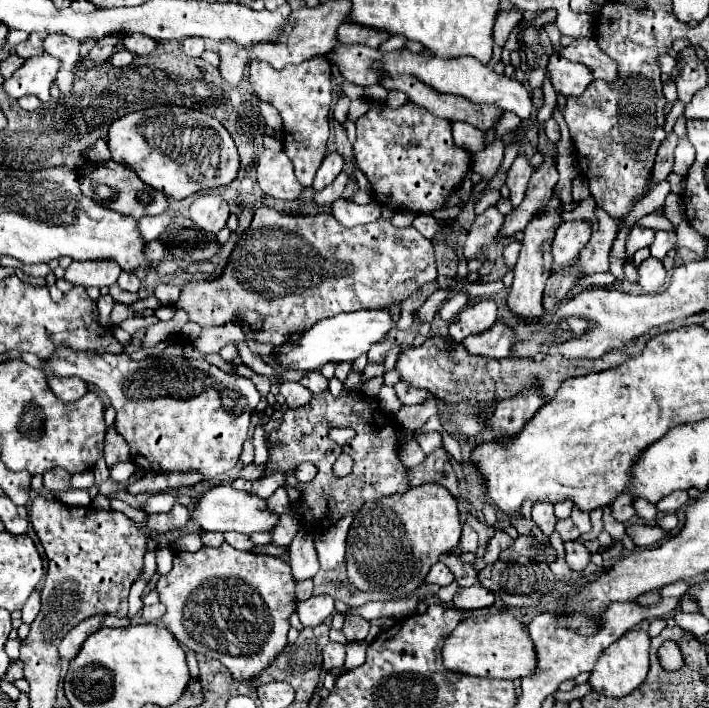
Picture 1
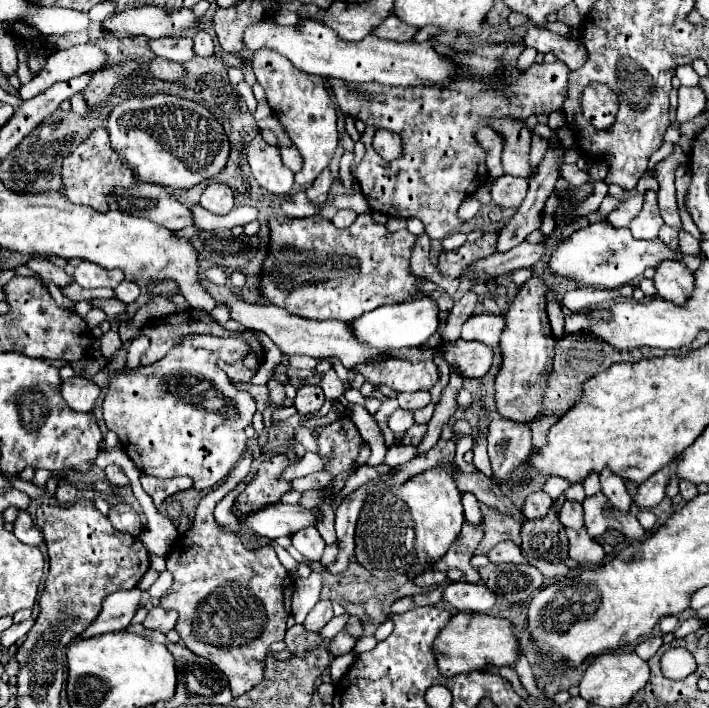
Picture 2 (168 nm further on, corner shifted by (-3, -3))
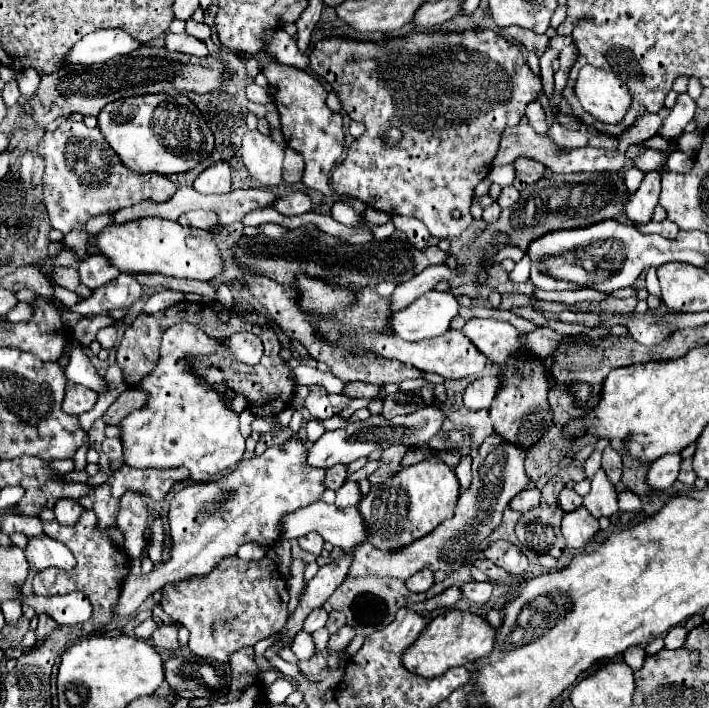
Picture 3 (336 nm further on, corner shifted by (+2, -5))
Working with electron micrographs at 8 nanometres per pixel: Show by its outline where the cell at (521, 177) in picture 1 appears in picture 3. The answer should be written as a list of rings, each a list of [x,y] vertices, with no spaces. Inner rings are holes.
[[[539,100],[531,102],[525,110],[525,116],[529,120],[529,124],[539,132],[539,134],[547,134],[549,132],[549,122],[547,122],[547,114],[545,114],[545,108]]]

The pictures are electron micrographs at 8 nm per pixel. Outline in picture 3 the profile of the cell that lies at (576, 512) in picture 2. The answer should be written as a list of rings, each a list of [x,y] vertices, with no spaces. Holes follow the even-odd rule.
[[[563,488],[559,494],[559,506],[563,508],[563,512],[573,512],[581,506],[581,496],[573,490],[573,488]]]

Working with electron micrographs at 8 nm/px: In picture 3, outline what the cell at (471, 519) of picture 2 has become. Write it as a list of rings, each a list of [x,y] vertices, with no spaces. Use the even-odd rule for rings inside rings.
[[[471,456],[461,458],[461,462],[455,468],[455,474],[457,474],[459,482],[461,482],[461,488],[467,488],[469,482],[471,482]]]

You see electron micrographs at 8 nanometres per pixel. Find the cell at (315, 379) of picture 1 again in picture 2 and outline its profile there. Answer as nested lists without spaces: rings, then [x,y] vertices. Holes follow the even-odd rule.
[[[330,370],[328,374],[324,374],[320,380],[318,380],[318,386],[324,390],[324,396],[326,398],[340,398],[344,394],[344,384],[342,380],[336,376],[334,370]]]

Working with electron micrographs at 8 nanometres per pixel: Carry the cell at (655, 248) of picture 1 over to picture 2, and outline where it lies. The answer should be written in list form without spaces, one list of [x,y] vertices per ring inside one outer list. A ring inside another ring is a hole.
[[[662,226],[660,228],[660,234],[658,234],[660,240],[664,240],[664,244],[668,244],[670,248],[678,248],[678,230],[672,228],[672,226]]]

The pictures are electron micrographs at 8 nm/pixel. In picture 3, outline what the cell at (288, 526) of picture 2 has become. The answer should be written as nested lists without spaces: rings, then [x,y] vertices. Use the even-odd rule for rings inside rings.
[[[315,502],[311,506],[305,506],[305,508],[283,518],[283,538],[285,540],[301,538],[309,532],[319,532],[327,542],[331,542],[333,546],[339,546],[343,550],[353,550],[353,548],[365,544],[367,536],[369,536],[359,508],[355,508],[355,506],[353,508],[337,508],[335,504],[325,504],[325,502]]]

